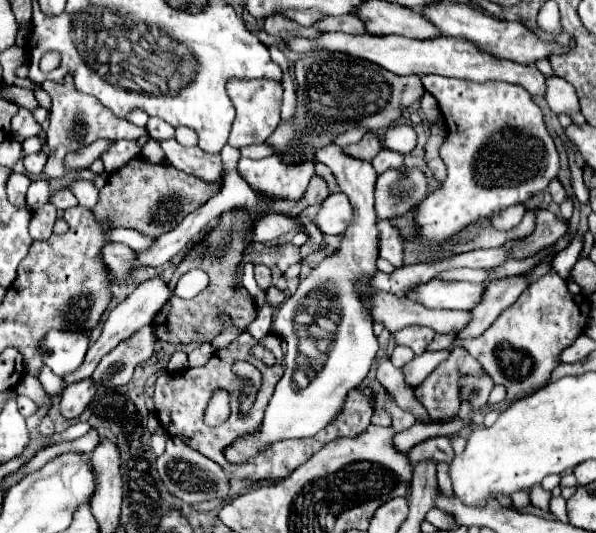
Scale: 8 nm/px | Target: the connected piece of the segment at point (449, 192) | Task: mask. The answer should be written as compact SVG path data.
M425 75L421 81L425 91L437 99L447 125L447 139L439 149L447 165L447 179L421 202L414 219L421 247L431 249L469 223L543 191L557 179L559 153L543 123L541 109L519 85L471 83L439 75Z

